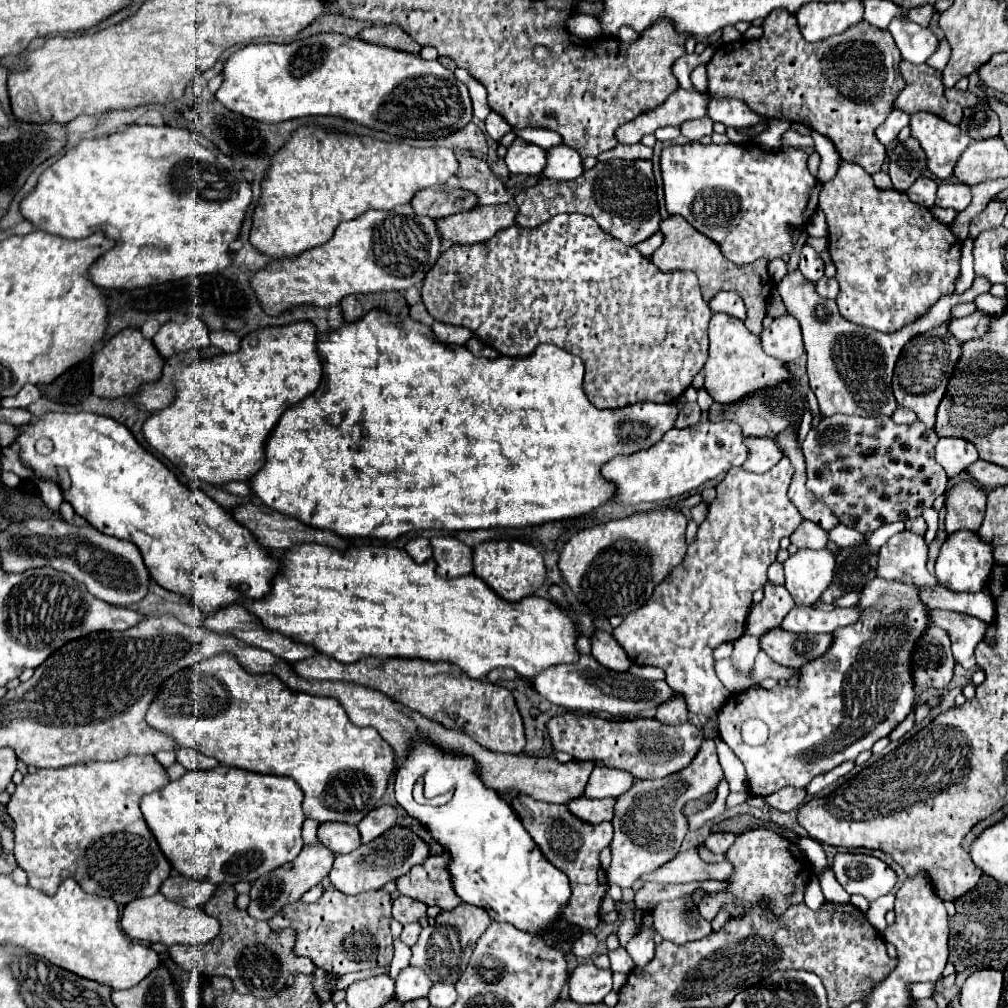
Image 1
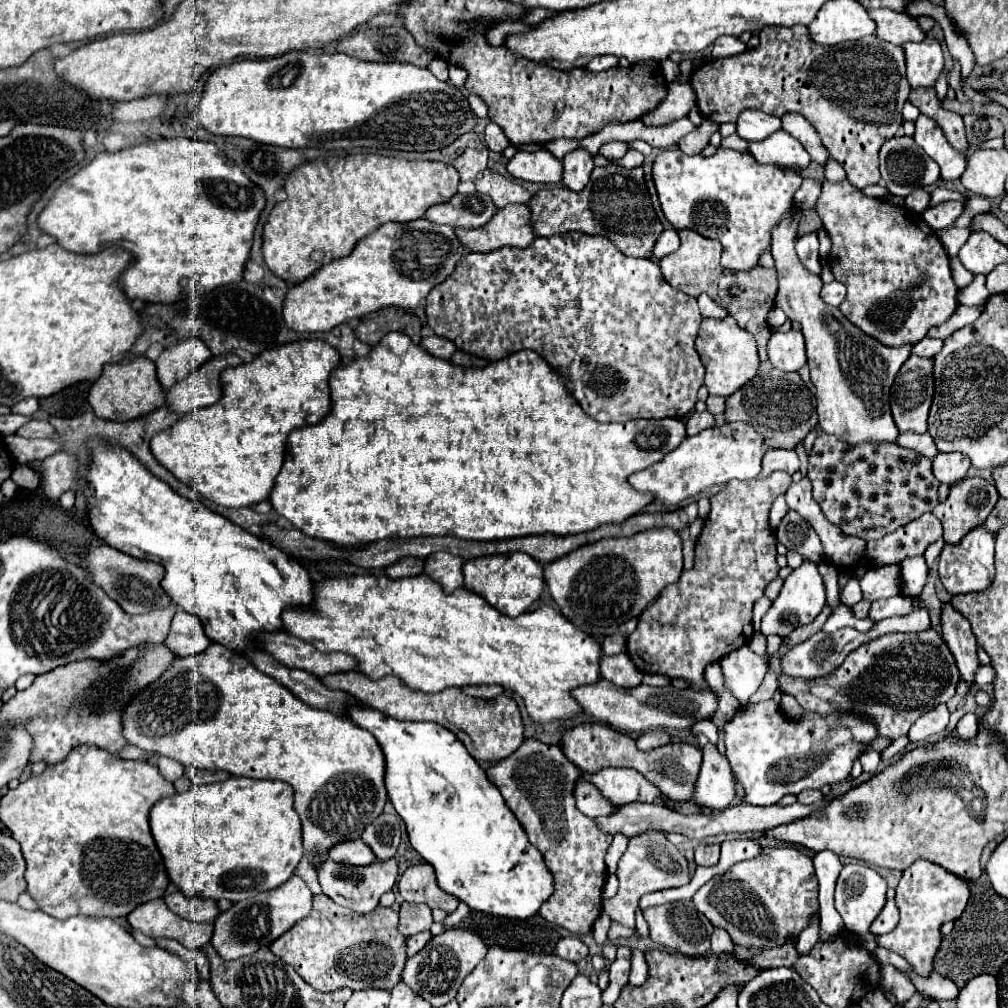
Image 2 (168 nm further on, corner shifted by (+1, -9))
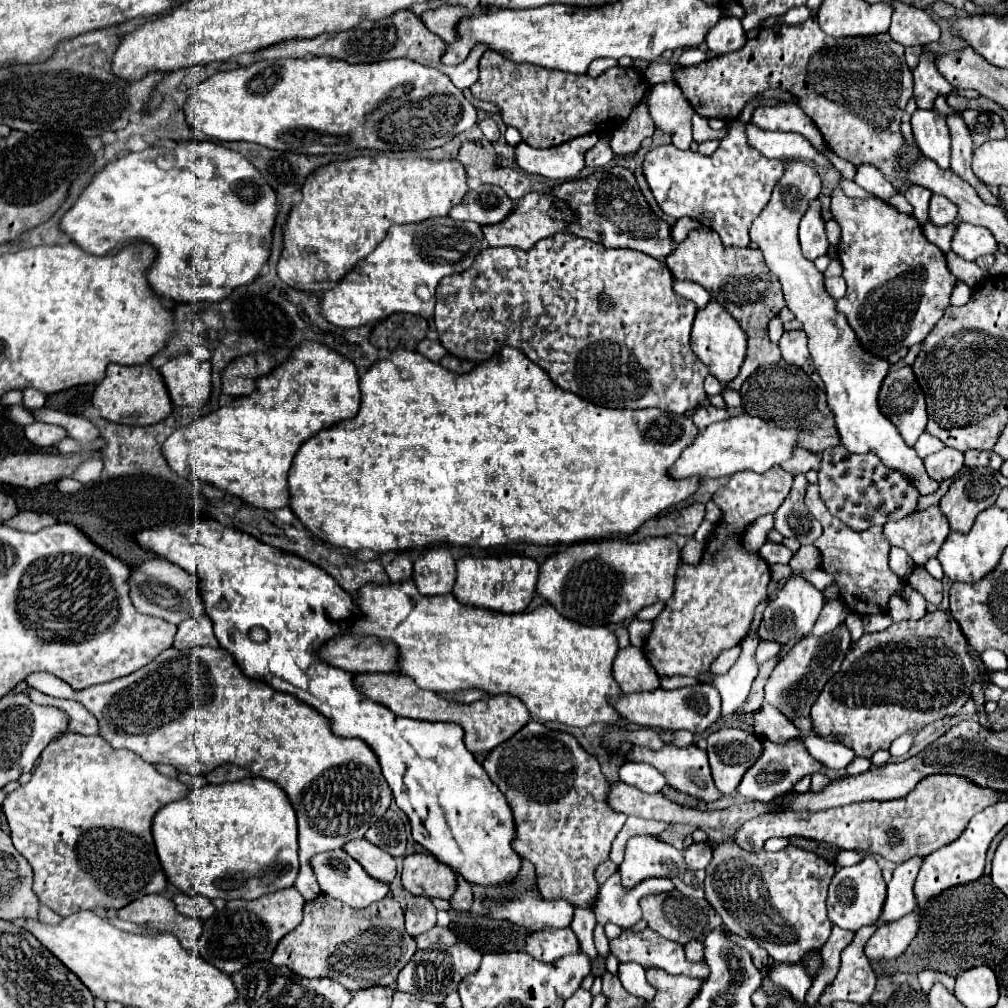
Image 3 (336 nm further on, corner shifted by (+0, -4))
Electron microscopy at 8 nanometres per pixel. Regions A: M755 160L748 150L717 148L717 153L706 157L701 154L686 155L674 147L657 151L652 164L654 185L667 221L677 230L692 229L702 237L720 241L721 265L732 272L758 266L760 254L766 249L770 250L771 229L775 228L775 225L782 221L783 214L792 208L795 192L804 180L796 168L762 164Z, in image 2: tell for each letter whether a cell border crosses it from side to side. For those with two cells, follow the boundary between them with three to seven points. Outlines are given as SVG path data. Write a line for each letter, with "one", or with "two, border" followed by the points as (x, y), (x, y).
A: one

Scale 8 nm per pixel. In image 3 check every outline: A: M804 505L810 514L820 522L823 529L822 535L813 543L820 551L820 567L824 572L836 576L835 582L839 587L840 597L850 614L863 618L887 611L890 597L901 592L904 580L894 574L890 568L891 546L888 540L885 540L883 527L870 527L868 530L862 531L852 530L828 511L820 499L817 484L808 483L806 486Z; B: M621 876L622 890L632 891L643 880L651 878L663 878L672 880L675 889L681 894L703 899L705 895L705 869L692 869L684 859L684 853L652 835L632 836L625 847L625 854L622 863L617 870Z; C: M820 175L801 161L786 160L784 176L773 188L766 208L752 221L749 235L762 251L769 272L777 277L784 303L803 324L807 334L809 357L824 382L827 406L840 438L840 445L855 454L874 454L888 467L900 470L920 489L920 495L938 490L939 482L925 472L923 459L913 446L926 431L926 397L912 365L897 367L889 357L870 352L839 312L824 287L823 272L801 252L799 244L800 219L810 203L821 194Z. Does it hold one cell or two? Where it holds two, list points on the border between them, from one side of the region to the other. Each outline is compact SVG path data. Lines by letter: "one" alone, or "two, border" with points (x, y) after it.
A: one
B: one
C: two, border (894, 367), (881, 383), (878, 394), (879, 409), (903, 440), (912, 447)

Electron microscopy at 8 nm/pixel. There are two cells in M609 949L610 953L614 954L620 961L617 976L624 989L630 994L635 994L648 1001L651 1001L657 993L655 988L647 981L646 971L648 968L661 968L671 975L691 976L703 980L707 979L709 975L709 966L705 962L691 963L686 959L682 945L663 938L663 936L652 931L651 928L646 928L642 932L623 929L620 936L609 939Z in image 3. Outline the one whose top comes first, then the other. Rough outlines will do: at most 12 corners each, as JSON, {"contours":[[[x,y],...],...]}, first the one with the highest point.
{"contours":[[[646,928],[609,939],[620,962],[671,975],[707,979],[682,945]],[[620,962],[618,979],[630,994],[651,1001],[657,991],[637,962]]]}

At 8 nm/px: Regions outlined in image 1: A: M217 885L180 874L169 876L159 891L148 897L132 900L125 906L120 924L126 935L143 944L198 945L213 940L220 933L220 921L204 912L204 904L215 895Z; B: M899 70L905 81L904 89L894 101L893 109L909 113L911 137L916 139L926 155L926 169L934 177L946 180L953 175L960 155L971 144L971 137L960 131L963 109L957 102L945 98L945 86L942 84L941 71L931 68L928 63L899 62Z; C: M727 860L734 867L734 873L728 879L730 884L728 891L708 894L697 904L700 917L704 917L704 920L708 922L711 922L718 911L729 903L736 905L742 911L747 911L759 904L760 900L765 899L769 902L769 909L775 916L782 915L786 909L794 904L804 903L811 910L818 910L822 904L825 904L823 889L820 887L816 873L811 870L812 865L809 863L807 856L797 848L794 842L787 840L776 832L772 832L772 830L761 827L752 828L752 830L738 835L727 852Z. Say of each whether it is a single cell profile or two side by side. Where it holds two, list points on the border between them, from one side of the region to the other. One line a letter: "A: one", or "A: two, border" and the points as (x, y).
A: two, border (159, 890), (169, 899), (183, 905), (202, 907)
B: two, border (910, 115), (915, 111), (932, 111), (949, 123), (958, 125)
C: two, border (815, 873), (806, 883), (803, 891), (803, 902)

